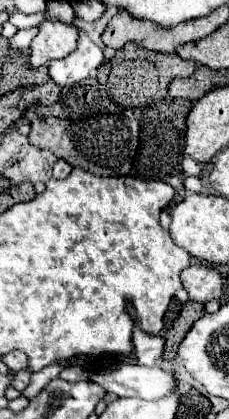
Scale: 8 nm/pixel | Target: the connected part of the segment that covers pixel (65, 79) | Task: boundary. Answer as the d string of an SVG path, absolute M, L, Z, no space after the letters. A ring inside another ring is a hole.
M80 32L78 48L62 60L52 60L48 68L52 80L58 86L70 86L88 78L90 70L98 68L102 60L104 60L102 50L86 36L86 32Z

